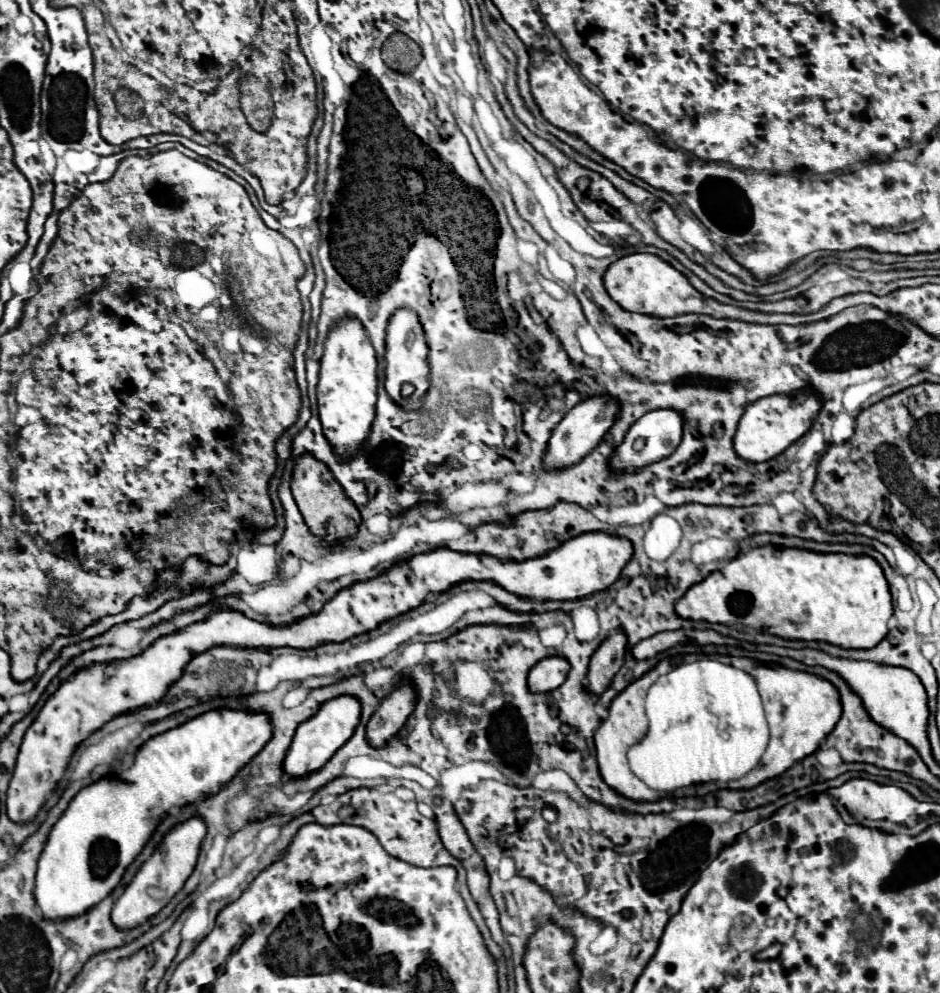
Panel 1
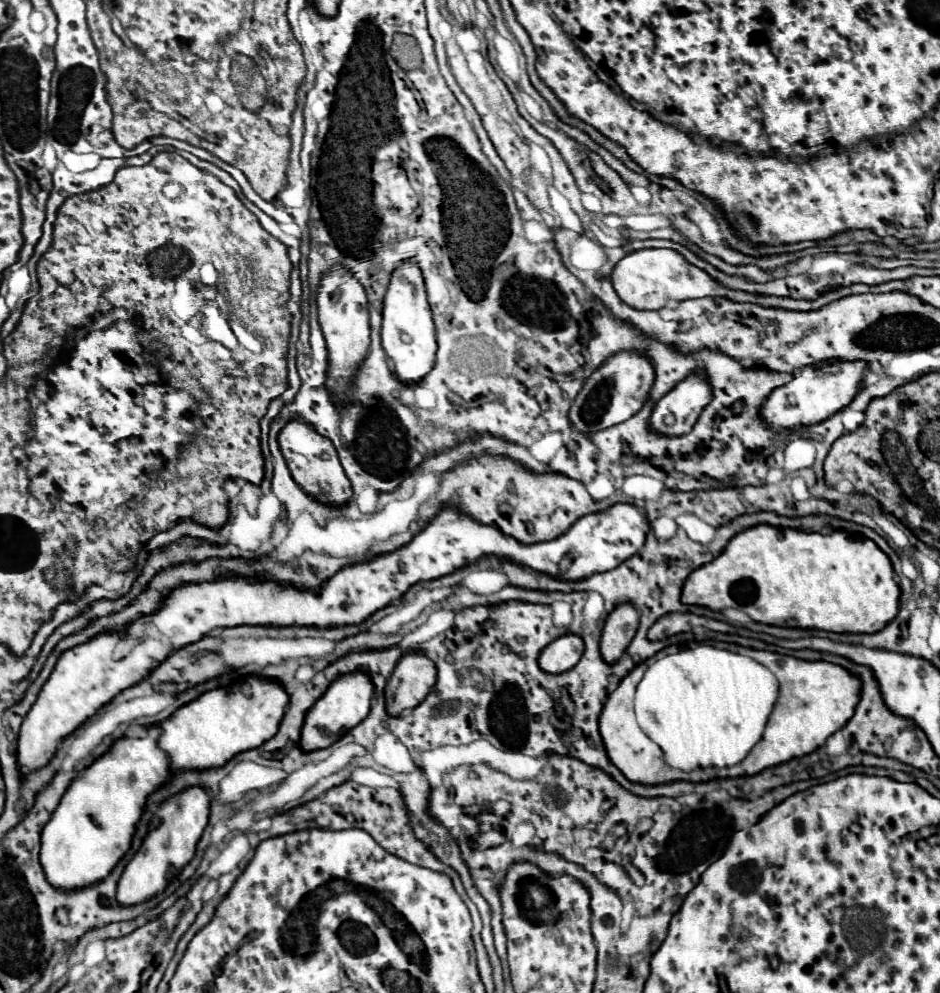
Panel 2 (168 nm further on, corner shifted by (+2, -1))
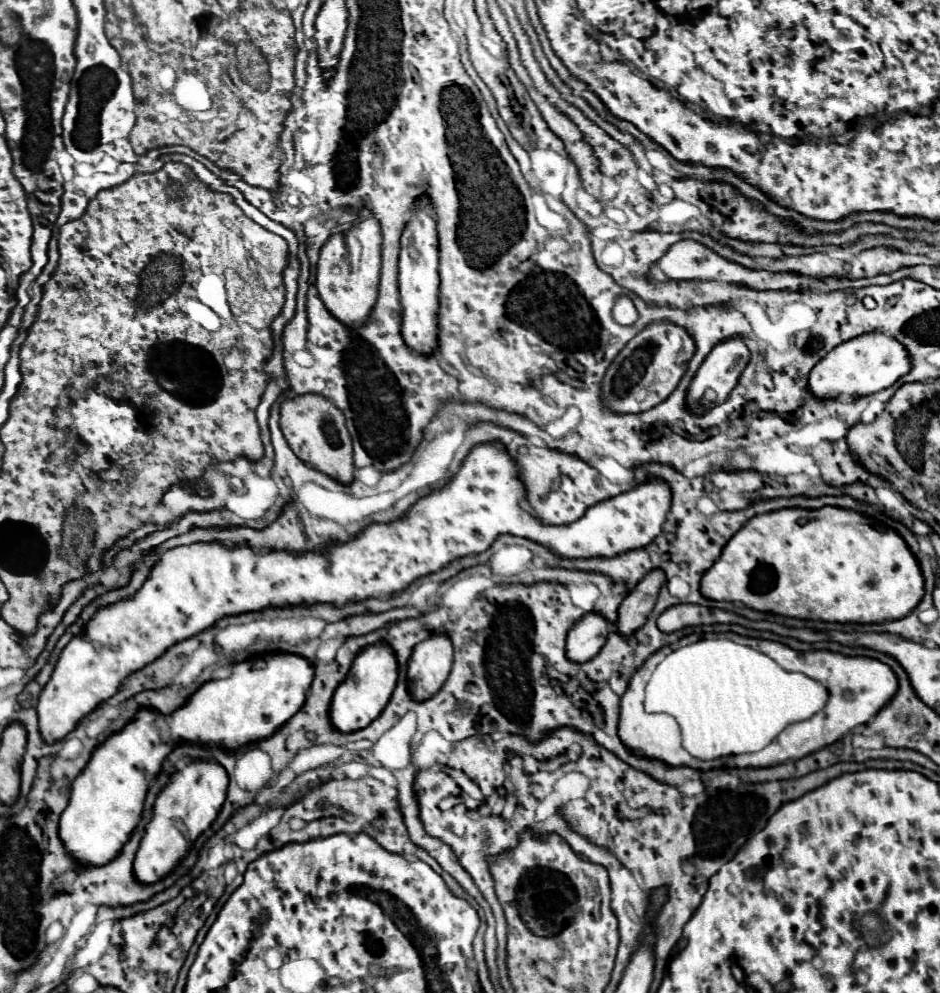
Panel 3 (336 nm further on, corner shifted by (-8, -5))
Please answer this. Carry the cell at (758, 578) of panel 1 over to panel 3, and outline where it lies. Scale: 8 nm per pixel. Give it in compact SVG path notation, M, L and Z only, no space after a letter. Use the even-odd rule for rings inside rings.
M823 507L819 511L781 509L757 515L737 531L725 545L719 561L705 571L701 595L713 601L741 601L743 605L797 619L819 619L829 623L883 623L903 619L923 597L923 575L905 541L893 531L877 531L859 513ZM877 581L875 587L867 583Z

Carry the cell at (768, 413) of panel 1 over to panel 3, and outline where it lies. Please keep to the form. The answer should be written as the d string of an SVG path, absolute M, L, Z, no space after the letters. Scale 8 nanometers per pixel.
M877 331L841 343L831 353L827 353L827 357L823 357L811 369L807 389L815 399L839 399L843 395L851 399L859 399L891 387L909 369L911 369L911 361L905 347L899 341Z

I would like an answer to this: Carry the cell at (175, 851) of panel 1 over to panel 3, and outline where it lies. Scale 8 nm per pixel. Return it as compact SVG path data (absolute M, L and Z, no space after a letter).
M193 761L187 767L173 773L169 785L159 793L153 807L153 819L145 829L145 837L139 845L133 873L139 883L151 885L165 879L187 857L195 839L211 827L227 793L227 773L217 763Z

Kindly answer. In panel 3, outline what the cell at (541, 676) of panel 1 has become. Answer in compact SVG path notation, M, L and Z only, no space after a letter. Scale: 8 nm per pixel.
M587 613L581 621L575 623L575 627L567 635L567 649L565 655L573 663L587 663L593 659L609 635L607 621L597 613Z

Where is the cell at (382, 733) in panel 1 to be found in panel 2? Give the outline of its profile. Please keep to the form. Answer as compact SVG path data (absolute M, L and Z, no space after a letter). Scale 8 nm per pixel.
M423 651L403 653L403 657L399 659L399 663L397 663L395 671L391 673L387 687L385 687L387 711L391 711L391 715L401 715L407 709L415 709L427 697L429 689L433 689L435 681L437 681L437 667Z

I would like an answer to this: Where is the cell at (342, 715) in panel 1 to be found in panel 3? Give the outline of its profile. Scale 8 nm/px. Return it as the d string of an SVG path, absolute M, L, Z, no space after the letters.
M385 643L369 645L367 649L363 649L357 655L349 675L337 687L337 691L331 699L331 709L329 709L331 725L341 733L353 733L353 731L365 729L385 709L385 705L395 689L395 683L397 683L397 659L395 659L391 647Z

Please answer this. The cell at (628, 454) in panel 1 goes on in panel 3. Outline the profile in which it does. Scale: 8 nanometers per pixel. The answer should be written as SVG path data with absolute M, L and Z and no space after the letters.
M733 337L721 341L705 357L705 361L701 363L699 371L695 373L687 389L687 397L685 397L687 411L691 411L693 415L703 415L707 411L703 407L697 407L697 401L703 397L707 389L715 391L717 395L715 405L721 405L737 385L737 379L743 373L747 361L749 361L749 349L741 339Z

